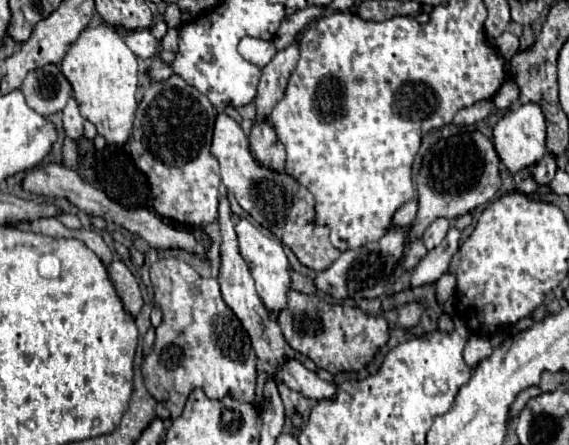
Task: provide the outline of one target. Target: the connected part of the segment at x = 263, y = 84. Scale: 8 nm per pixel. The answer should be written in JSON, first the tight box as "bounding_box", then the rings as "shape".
{"bounding_box":[257,41,299,119],"shape":[[[293,41],[289,47],[277,51],[277,55],[271,59],[271,63],[263,69],[259,89],[257,89],[257,113],[261,119],[267,119],[273,111],[273,107],[283,97],[283,89],[287,85],[287,79],[291,71],[295,69],[299,61],[299,43]]]}

